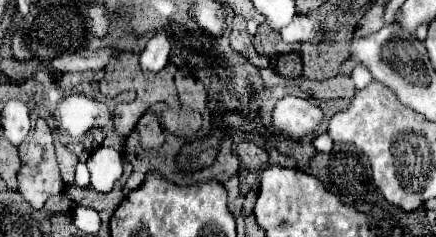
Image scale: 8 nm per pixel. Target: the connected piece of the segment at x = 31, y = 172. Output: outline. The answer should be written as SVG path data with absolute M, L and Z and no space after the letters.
M49 146L49 150L43 150L43 158L37 164L37 168L21 166L17 180L19 180L17 190L37 210L43 208L47 198L61 194L65 190L65 184L59 174L53 146Z

